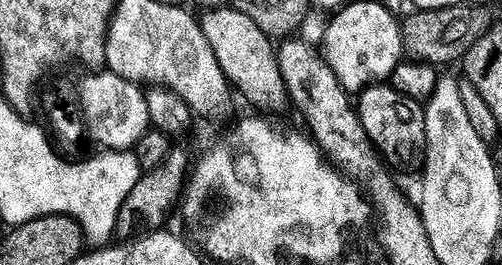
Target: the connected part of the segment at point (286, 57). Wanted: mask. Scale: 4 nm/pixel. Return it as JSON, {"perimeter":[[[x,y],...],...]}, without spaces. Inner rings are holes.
{"perimeter":[[[286,39],[277,46],[278,63],[289,100],[292,105],[294,101],[295,107],[302,112],[309,136],[323,154],[343,170],[376,168],[380,162],[379,154],[364,131],[364,123],[360,123],[351,94],[338,82],[332,67],[319,50],[317,53],[308,42],[294,40],[298,39]]]}

